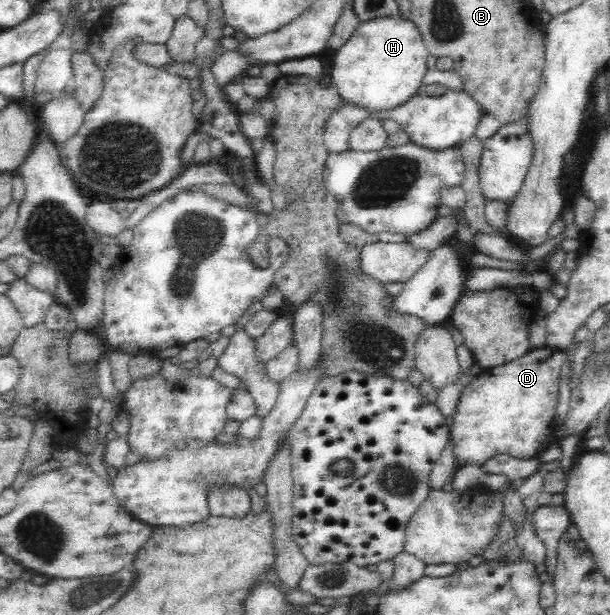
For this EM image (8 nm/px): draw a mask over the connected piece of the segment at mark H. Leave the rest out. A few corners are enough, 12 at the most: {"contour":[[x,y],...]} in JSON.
{"contour":[[401,16],[359,23],[328,71],[373,113],[421,94],[430,55]]}

